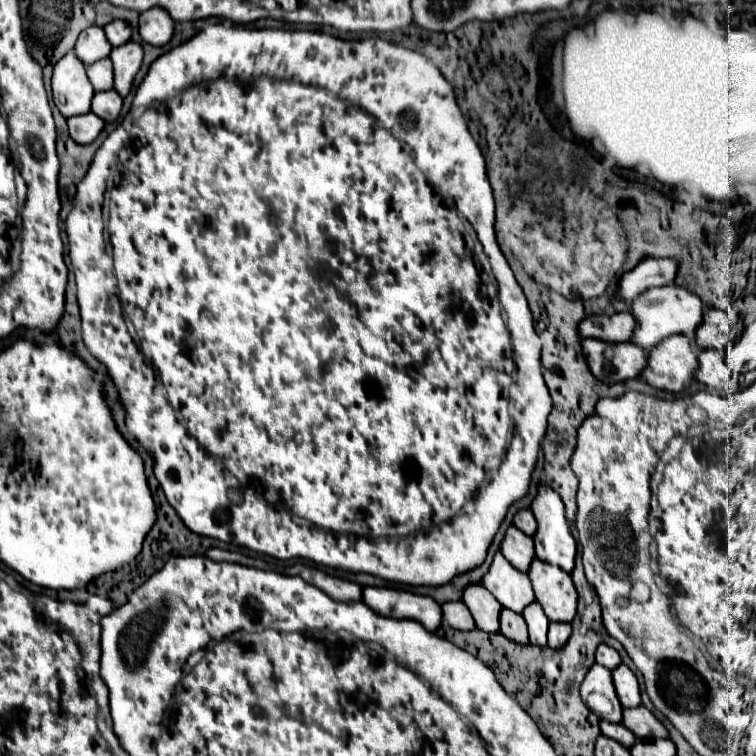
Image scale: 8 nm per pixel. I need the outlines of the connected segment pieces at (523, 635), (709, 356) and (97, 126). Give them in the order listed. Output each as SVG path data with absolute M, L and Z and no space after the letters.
M506 608L500 614L500 634L504 634L508 640L516 644L528 644L528 628L522 616L514 612L506 612Z
M700 350L698 368L694 370L694 380L708 388L730 390L732 388L732 370L726 368L726 360L718 350Z
M88 112L88 114L82 114L82 116L68 118L68 128L70 128L70 136L72 136L74 142L90 144L102 132L104 120L94 116L92 112Z

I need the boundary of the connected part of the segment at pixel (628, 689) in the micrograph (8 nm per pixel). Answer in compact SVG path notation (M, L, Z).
M620 664L616 670L612 670L612 678L622 706L624 708L640 706L640 688L634 672L626 664Z

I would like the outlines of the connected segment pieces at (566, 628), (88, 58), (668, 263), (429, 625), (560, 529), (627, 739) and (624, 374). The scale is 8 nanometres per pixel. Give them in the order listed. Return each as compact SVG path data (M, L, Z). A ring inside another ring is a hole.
M550 624L550 630L548 630L548 646L552 650L558 650L562 648L568 638L570 638L570 624Z
M86 28L86 32L82 32L76 40L76 46L74 46L74 52L76 56L82 60L82 64L90 66L94 64L96 60L102 60L110 54L112 46L110 42L106 40L102 28Z
M646 258L632 272L626 272L618 286L618 296L624 300L632 300L642 294L646 288L672 284L678 274L678 262L672 258Z
M364 588L364 602L378 614L388 618L410 618L420 622L428 632L436 632L442 624L442 606L428 598L396 588Z
M542 484L536 500L532 502L532 512L538 522L538 530L534 534L536 558L560 566L564 572L572 572L576 540L570 534L560 496Z
M602 720L600 722L600 730L602 730L604 736L610 736L612 740L618 740L624 748L630 748L634 744L634 740L636 740L634 734L626 726L622 726L622 724L612 724L612 722Z
M582 340L582 352L590 372L604 384L638 378L646 366L646 350L628 342L610 344L602 340Z

